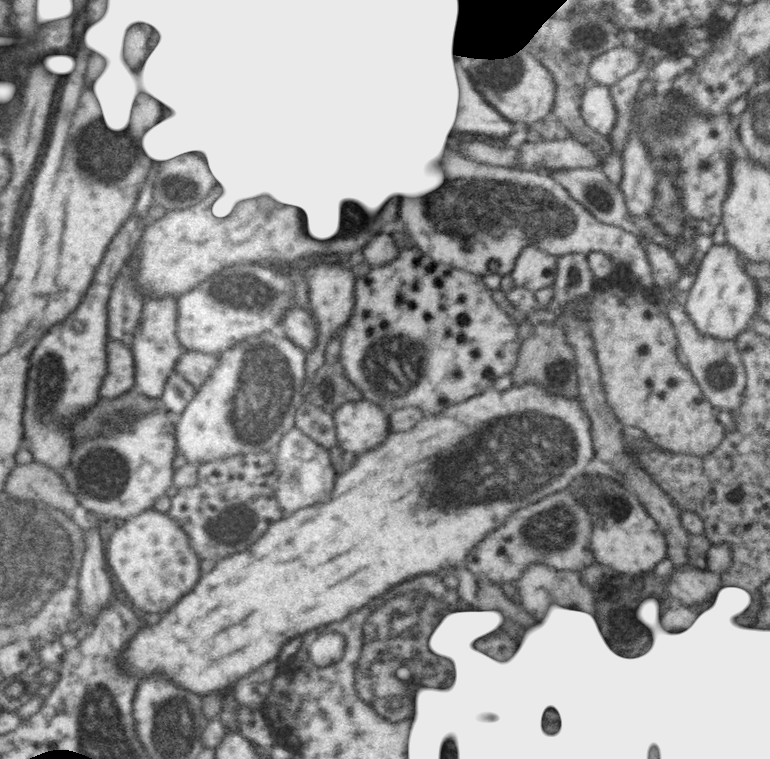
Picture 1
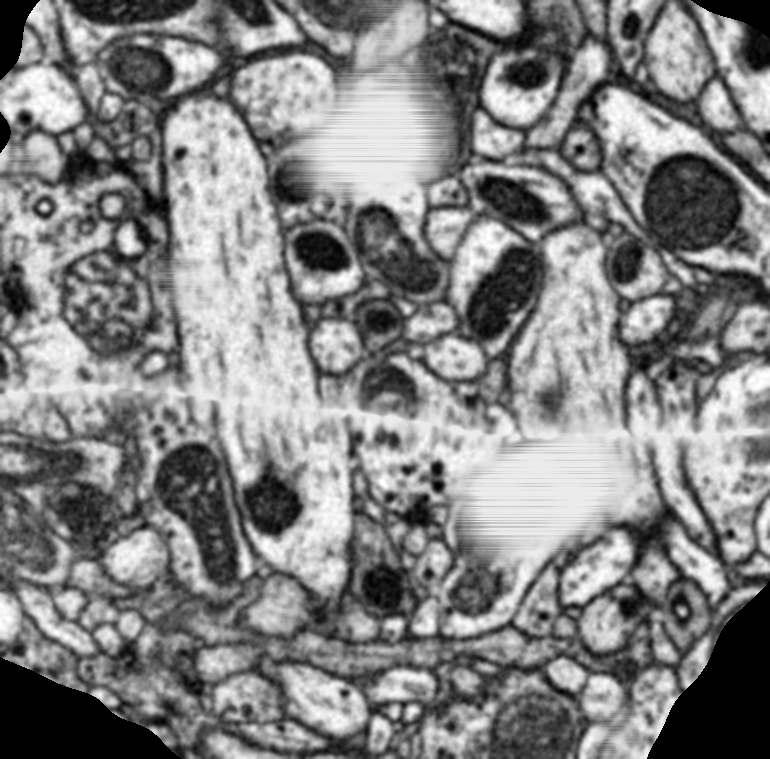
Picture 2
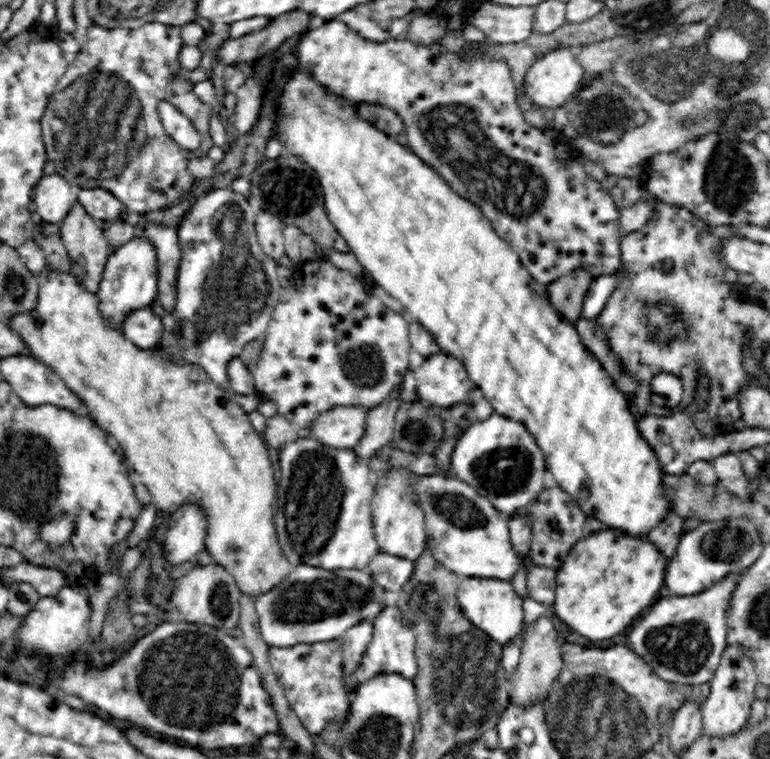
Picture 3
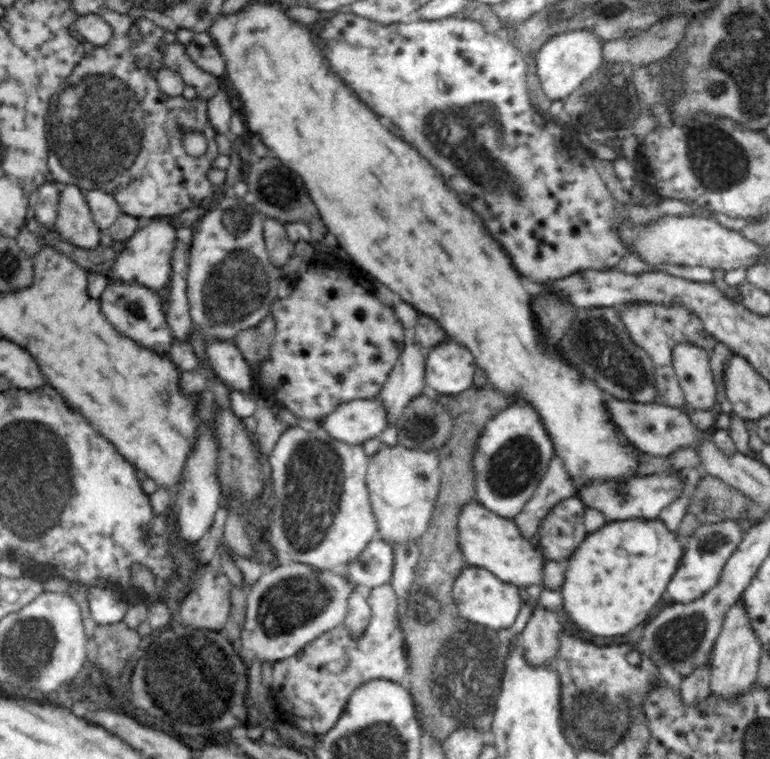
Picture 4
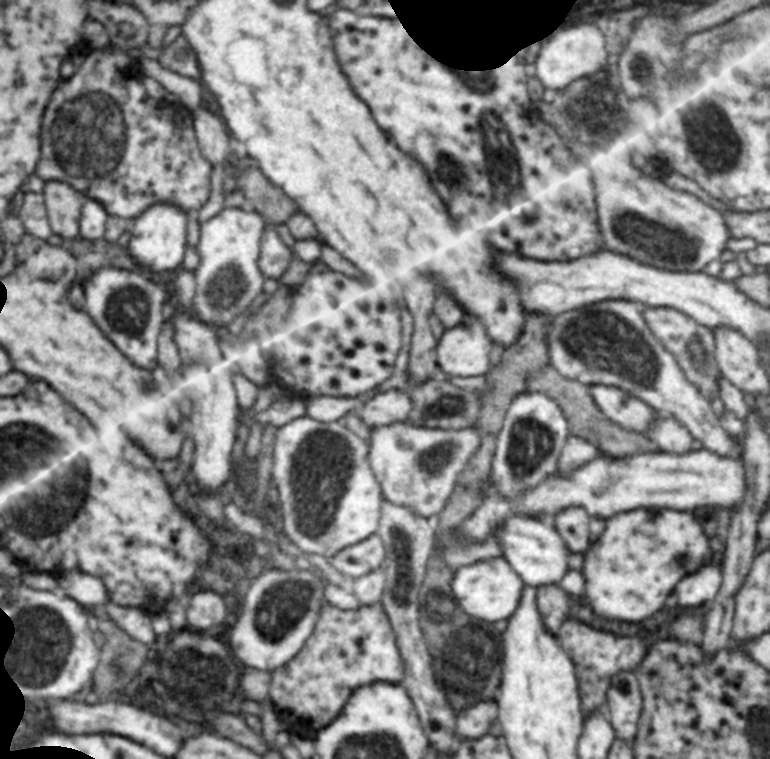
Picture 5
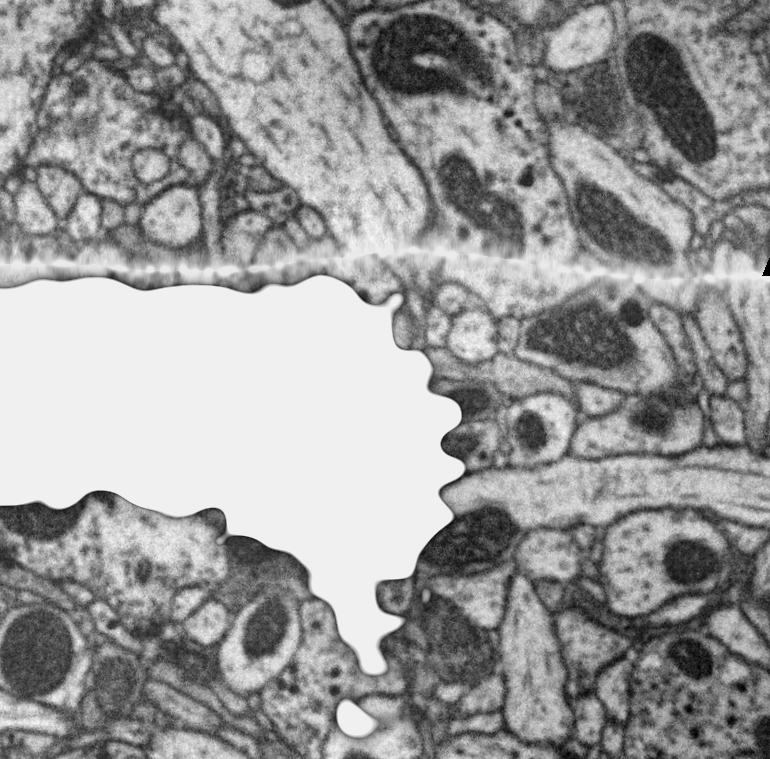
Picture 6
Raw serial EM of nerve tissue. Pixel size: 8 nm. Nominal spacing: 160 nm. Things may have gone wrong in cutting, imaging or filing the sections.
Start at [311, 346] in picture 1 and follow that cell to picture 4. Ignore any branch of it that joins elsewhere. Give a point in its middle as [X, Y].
[408, 380]

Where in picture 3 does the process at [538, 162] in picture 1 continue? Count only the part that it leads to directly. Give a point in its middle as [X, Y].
[165, 238]

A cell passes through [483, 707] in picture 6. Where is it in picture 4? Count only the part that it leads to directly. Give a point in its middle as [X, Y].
[461, 748]

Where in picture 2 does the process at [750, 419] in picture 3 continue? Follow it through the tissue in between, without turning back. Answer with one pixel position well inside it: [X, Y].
[50, 162]

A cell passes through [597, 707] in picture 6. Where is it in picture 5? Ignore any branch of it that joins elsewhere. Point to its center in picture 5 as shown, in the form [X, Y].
[595, 743]

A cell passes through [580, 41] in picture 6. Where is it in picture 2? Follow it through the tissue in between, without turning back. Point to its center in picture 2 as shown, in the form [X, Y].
[136, 559]

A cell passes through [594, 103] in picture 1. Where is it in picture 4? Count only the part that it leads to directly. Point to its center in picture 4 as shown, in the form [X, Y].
[104, 209]

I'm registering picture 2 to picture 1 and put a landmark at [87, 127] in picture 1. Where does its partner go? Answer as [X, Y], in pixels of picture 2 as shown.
[721, 196]

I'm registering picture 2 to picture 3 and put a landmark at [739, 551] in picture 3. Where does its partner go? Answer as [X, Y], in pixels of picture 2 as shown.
[141, 64]

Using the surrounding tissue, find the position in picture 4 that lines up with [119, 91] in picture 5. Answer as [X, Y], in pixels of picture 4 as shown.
[127, 86]

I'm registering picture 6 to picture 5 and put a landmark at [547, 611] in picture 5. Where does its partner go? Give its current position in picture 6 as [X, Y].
[546, 616]

